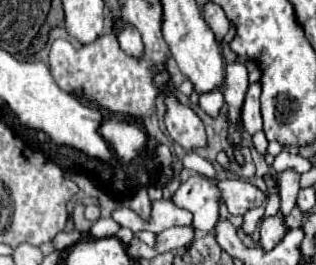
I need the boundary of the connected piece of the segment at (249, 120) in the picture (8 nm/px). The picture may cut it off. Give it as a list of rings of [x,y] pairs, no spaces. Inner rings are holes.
[[[253,83],[245,95],[245,103],[241,107],[241,117],[239,117],[239,123],[241,127],[249,133],[249,135],[255,135],[257,131],[263,129],[263,123],[261,123],[261,113],[259,113],[259,95],[261,95],[261,85],[259,83]]]

